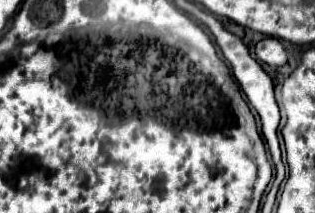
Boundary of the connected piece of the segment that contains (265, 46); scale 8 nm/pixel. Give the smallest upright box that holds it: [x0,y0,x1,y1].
[255,38,287,66]

